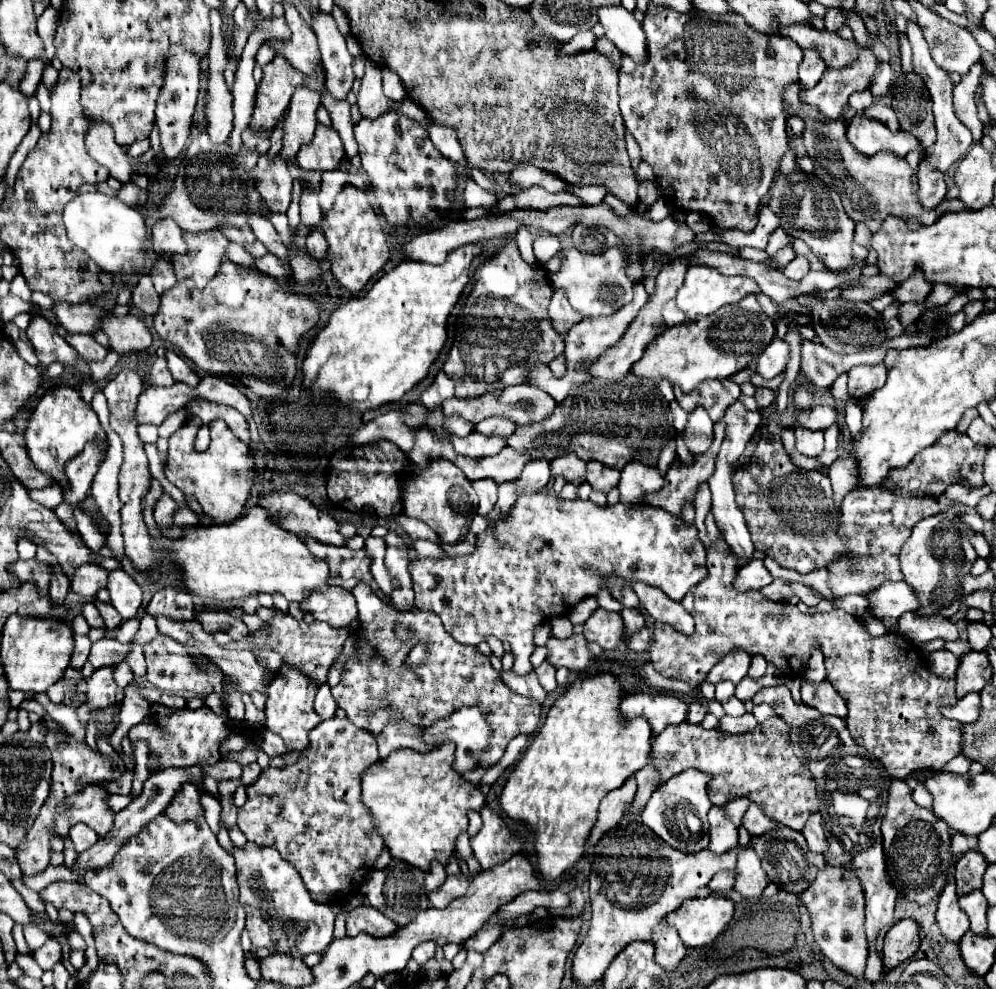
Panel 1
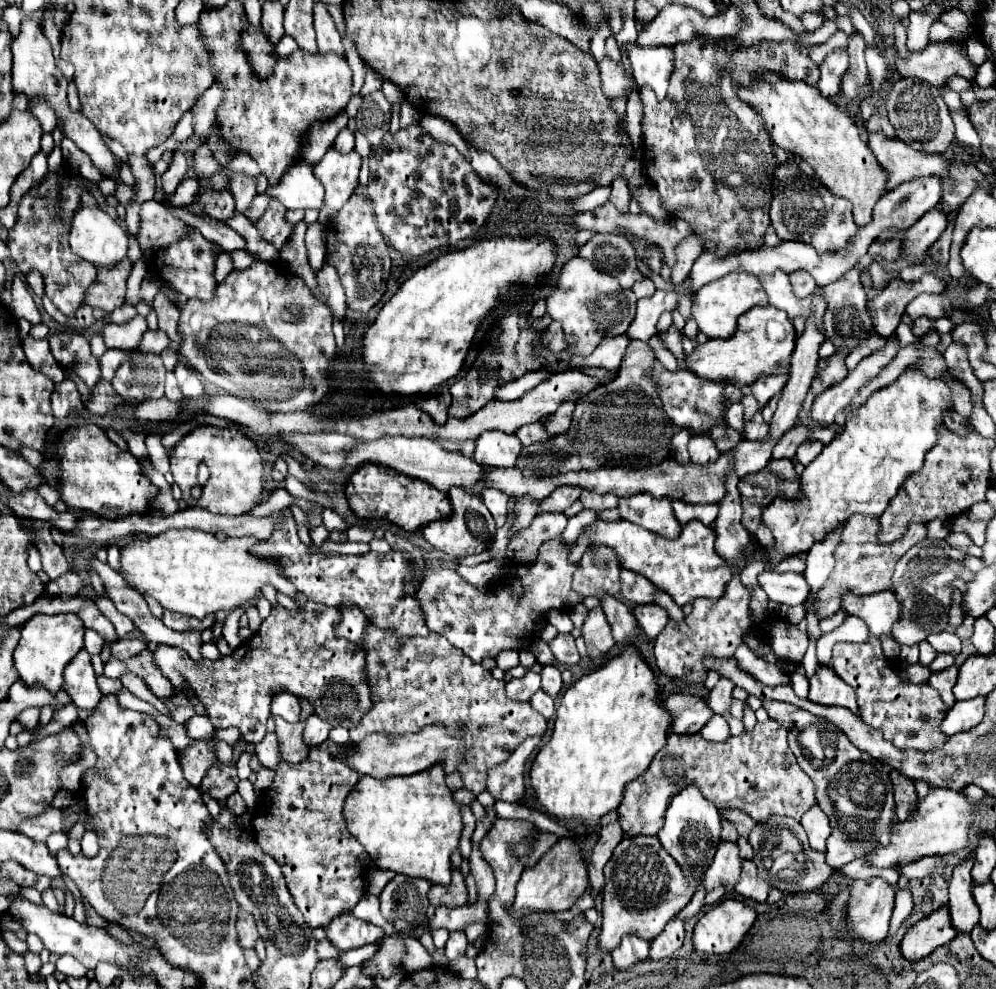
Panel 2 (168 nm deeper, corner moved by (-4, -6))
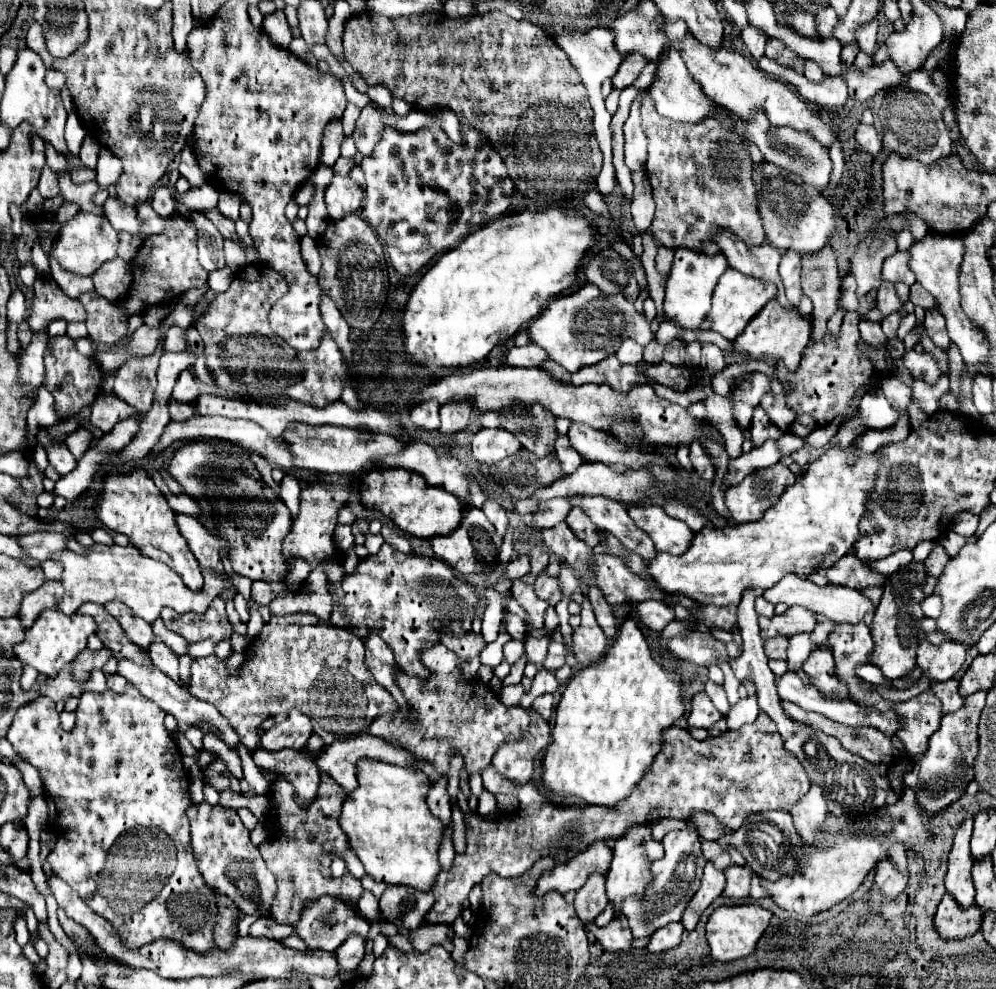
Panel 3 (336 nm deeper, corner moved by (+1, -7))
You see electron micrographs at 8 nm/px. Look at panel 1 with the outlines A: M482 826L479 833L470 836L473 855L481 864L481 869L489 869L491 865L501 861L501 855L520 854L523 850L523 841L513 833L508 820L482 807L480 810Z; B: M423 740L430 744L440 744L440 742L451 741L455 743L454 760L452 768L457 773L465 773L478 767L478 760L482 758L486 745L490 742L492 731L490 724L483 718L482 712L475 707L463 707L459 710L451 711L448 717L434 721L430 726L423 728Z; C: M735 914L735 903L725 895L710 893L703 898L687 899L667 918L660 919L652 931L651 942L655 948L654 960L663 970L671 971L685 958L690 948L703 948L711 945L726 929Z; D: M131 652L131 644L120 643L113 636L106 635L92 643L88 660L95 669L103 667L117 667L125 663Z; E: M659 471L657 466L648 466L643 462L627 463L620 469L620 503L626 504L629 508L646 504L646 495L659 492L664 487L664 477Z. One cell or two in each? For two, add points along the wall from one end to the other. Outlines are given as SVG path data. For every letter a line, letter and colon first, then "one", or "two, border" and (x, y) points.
A: one
B: one
C: two, border (666, 918), (677, 933), (688, 949)
D: one
E: one

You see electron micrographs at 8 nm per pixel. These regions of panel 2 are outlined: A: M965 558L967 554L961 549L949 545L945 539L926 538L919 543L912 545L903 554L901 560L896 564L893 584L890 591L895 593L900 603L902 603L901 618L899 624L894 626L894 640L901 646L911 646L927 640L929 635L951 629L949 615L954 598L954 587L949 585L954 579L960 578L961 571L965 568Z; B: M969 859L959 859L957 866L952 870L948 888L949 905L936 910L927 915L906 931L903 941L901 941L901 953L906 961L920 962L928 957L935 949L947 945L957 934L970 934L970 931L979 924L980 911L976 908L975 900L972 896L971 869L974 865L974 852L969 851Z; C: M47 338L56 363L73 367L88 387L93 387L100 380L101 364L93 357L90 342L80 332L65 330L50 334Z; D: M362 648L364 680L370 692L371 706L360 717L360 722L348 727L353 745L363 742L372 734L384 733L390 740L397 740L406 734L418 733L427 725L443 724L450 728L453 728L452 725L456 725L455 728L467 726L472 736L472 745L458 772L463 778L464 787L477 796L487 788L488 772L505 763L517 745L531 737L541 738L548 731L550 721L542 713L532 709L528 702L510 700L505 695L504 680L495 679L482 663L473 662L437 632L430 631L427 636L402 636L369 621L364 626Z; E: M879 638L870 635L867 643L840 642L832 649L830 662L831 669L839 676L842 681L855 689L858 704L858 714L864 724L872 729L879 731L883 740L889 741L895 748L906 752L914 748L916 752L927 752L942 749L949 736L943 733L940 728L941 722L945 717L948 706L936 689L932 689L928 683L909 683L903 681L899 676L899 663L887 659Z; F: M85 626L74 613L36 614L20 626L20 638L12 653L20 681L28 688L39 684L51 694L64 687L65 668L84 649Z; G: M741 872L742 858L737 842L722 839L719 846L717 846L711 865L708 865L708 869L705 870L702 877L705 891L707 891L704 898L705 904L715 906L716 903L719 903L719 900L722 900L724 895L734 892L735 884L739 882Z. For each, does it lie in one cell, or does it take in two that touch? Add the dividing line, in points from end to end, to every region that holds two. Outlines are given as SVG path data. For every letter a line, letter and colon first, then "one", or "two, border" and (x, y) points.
A: one
B: two, border (948, 906), (947, 913), (950, 917), (950, 925), (958, 933)
C: one
D: one
E: one
F: one
G: one

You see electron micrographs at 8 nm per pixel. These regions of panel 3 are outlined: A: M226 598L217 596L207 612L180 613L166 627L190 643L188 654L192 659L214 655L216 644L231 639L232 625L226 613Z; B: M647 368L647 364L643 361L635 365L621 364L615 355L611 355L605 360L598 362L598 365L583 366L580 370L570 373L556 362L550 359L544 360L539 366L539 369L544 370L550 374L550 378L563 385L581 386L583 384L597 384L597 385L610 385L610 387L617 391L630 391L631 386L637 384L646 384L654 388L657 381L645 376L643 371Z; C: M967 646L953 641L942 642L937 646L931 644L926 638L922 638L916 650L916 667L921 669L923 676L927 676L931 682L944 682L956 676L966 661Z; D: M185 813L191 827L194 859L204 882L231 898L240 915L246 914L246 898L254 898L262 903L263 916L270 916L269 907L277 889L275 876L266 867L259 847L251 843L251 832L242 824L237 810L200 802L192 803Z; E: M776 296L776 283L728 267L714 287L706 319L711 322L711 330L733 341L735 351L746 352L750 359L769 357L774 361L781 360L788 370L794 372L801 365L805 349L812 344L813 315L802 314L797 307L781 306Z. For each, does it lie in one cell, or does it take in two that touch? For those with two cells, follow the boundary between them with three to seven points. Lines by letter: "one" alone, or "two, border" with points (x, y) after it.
A: two, border (190, 644), (193, 641), (200, 641), (206, 638), (209, 638), (215, 644)
B: one
C: one
D: one
E: two, border (775, 299), (770, 299), (732, 340)

